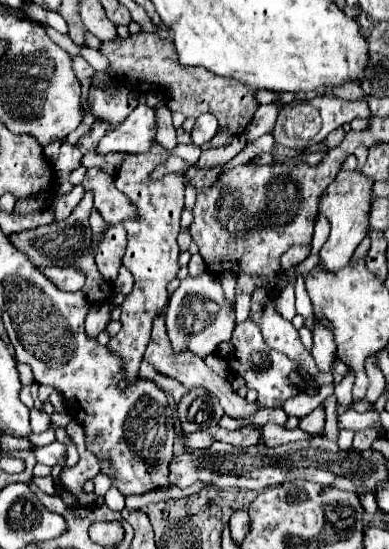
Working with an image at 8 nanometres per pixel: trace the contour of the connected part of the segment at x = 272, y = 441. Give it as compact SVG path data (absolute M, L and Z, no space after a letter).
M266 423L262 427L262 443L266 447L278 447L278 445L284 445L288 441L300 441L300 439L310 439L312 435L310 433L304 433L300 429L284 429L280 425L274 425L274 423Z

